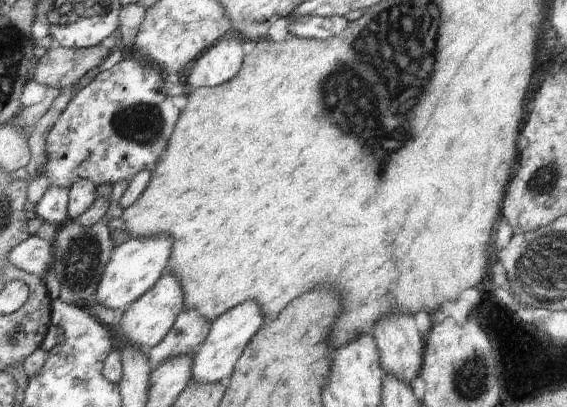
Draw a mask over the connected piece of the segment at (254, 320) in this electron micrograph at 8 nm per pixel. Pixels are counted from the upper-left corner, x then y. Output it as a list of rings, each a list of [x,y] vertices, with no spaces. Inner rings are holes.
[[[249,299],[235,309],[227,311],[212,323],[211,332],[199,351],[193,357],[192,379],[197,383],[219,383],[223,379],[231,378],[236,371],[237,363],[244,355],[245,349],[252,342],[253,337],[264,327],[267,318],[263,315],[257,301]]]

